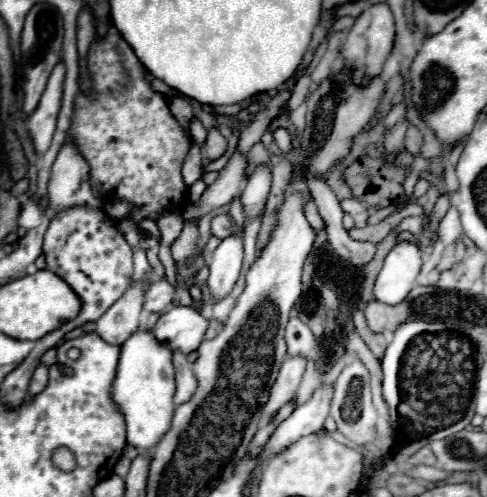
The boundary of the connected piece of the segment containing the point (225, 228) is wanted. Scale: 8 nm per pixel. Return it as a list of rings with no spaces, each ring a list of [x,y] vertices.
[[[218,214],[218,216],[212,218],[212,222],[210,222],[210,234],[212,236],[226,238],[230,232],[232,232],[232,224],[230,224],[226,214]]]

